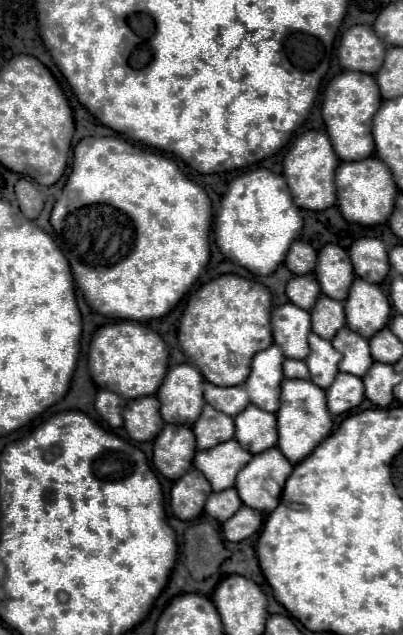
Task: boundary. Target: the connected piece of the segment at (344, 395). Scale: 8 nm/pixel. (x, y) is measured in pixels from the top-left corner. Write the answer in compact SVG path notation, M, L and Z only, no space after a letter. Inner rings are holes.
M338 373L334 383L326 391L326 399L328 399L328 409L334 415L350 411L358 407L360 401L364 399L364 383L356 375Z

